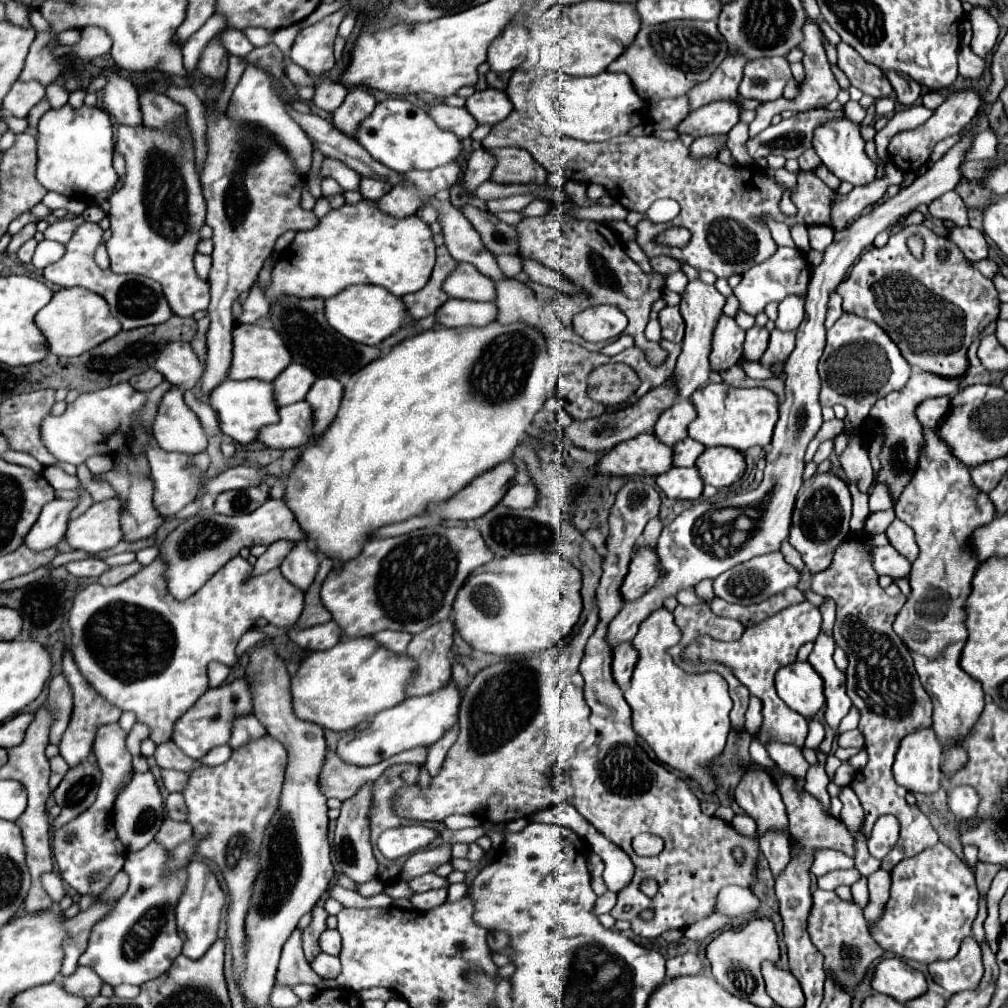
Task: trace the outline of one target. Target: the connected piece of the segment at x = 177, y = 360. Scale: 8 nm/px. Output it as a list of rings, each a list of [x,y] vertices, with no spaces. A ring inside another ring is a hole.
[[[183,341],[167,345],[159,353],[159,357],[155,361],[155,369],[159,373],[163,373],[163,377],[171,385],[177,385],[183,389],[193,389],[205,371],[203,363],[197,357],[197,353],[193,351],[193,347]]]

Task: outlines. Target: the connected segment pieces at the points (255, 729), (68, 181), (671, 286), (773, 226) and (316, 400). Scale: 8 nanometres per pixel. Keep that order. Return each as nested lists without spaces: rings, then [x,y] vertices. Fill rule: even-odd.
[[[253,713],[245,715],[245,717],[237,717],[239,721],[233,721],[233,733],[231,733],[231,739],[229,739],[229,745],[233,749],[245,745],[247,741],[253,741],[257,737],[263,737],[267,731],[265,727],[255,719]]]
[[[69,103],[61,109],[49,109],[39,119],[37,137],[37,179],[47,191],[79,199],[95,197],[101,191],[109,191],[117,183],[113,169],[113,127],[107,111],[99,107],[73,109]]]
[[[677,271],[677,273],[671,273],[669,277],[665,277],[665,287],[669,289],[669,291],[675,291],[675,293],[681,293],[683,291],[683,287],[687,287],[687,277],[685,277],[685,273],[683,271]]]
[[[765,217],[765,221],[767,221],[769,231],[771,231],[771,235],[773,235],[773,239],[775,239],[775,243],[777,243],[777,245],[795,247],[795,243],[793,243],[793,239],[791,239],[791,235],[789,235],[789,227],[787,227],[785,223],[773,221],[771,217]]]
[[[321,377],[313,383],[311,391],[307,393],[307,401],[315,413],[315,437],[321,435],[337,415],[341,397],[343,397],[343,385],[337,379]]]

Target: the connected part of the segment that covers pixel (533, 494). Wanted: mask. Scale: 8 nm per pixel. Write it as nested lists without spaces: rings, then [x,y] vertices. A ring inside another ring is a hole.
[[[511,485],[509,493],[503,497],[503,505],[513,509],[531,509],[539,501],[539,491],[535,485]]]

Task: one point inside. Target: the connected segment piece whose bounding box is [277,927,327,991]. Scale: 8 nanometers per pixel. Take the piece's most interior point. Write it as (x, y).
(293, 968)

